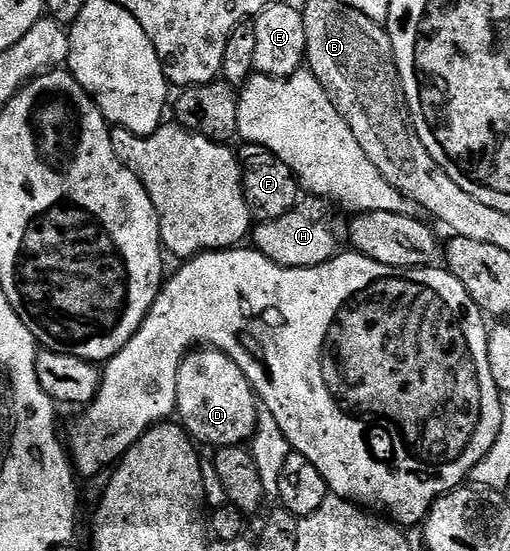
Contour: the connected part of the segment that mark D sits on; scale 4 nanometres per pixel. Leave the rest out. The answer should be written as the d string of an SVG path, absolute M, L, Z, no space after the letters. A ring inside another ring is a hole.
M199 347L179 362L175 413L178 424L200 446L243 447L250 442L257 427L260 406L249 379L219 349Z

